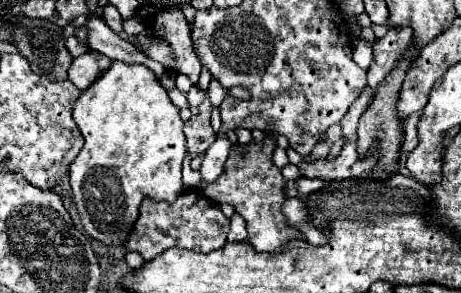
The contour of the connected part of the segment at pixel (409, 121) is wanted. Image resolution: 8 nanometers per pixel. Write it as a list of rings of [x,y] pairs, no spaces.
[[[417,111],[417,113],[411,113],[405,119],[405,123],[403,123],[403,127],[405,127],[405,141],[401,145],[401,157],[411,153],[417,147],[417,143],[419,143],[419,139],[417,139],[417,123],[419,123],[419,119],[421,119],[421,113]]]

